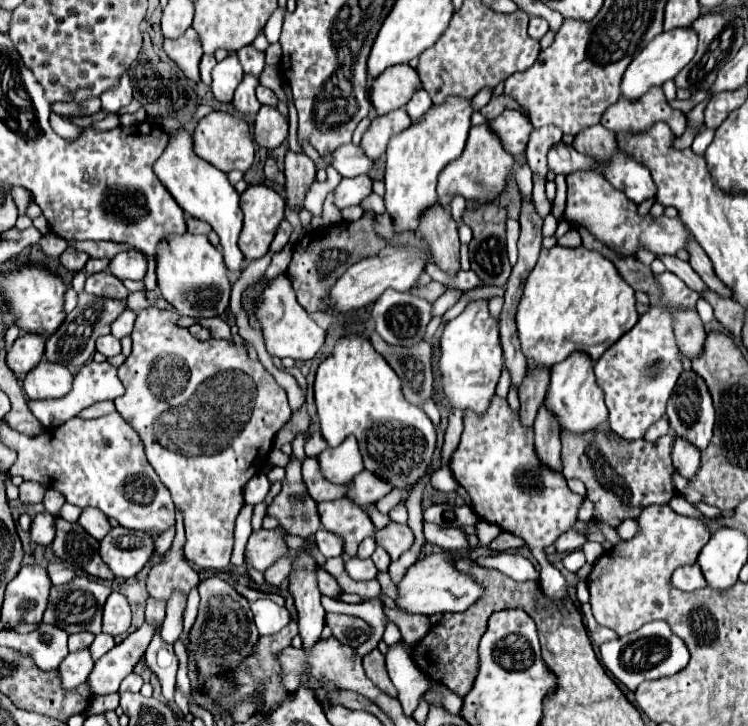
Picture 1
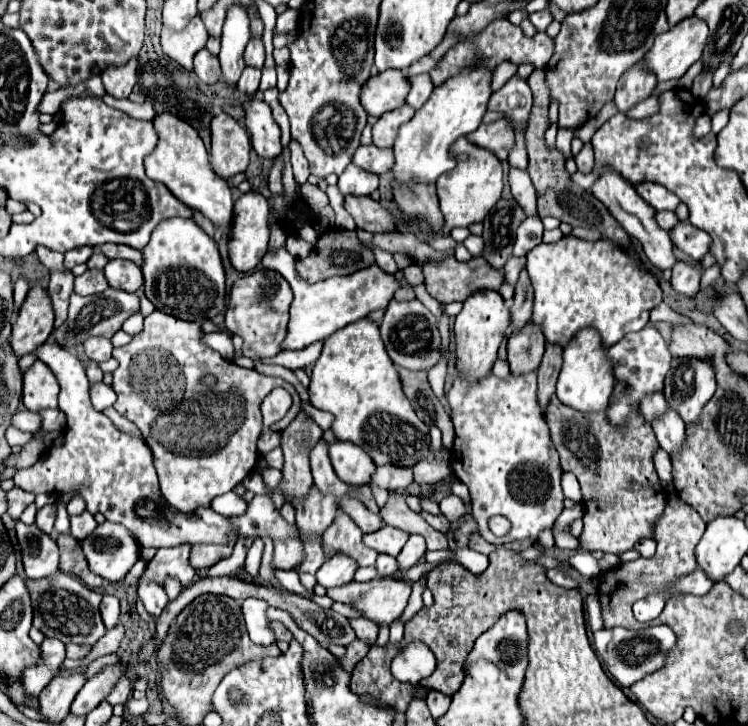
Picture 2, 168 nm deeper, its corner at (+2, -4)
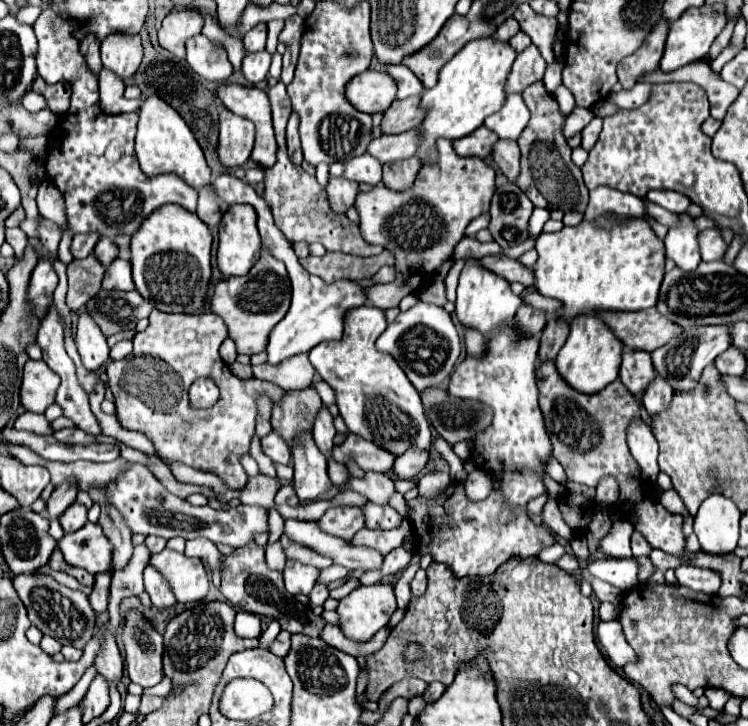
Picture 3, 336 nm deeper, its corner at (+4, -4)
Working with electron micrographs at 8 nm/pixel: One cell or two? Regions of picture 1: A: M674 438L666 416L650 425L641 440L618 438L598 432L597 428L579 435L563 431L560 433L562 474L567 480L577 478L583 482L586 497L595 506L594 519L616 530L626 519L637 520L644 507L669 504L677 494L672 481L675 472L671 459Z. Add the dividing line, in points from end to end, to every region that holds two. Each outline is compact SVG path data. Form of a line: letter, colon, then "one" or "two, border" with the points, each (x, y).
A: two, border (670, 433), (659, 436), (653, 441), (643, 438)

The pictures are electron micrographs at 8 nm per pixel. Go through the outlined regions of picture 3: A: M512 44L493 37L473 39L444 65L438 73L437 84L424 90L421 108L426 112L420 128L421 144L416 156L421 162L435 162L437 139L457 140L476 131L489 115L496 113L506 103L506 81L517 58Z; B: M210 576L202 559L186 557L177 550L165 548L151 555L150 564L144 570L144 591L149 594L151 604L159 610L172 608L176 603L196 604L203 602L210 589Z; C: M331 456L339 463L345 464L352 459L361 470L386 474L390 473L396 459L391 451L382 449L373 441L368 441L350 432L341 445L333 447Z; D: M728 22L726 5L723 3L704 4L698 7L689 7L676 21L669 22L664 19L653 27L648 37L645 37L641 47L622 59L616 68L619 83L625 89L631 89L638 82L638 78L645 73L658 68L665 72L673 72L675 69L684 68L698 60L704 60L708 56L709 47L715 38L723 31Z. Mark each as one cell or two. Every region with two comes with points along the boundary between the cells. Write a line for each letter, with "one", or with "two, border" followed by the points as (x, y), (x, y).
A: one
B: two, border (150, 564), (164, 577), (177, 602)
C: one
D: two, border (670, 22), (659, 62), (660, 67)

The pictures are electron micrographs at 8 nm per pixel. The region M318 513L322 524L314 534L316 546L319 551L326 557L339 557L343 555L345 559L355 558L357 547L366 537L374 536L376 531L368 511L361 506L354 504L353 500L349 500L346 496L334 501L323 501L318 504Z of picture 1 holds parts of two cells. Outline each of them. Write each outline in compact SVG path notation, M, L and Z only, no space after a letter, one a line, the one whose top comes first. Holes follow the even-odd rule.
M346 496L334 501L318 504L322 528L326 532L342 537L342 550L345 559L355 558L357 547L366 537L374 536L376 531L368 511L354 504Z
M322 528L314 534L314 538L316 540L316 546L326 558L343 555L342 537L336 536L331 532L326 532L326 530Z

